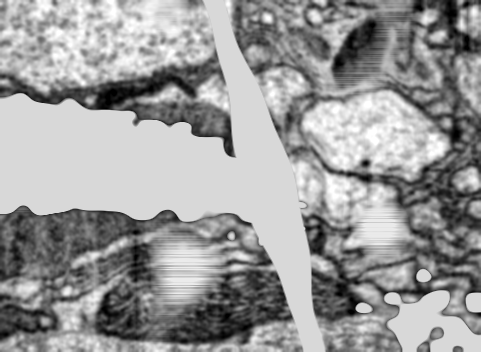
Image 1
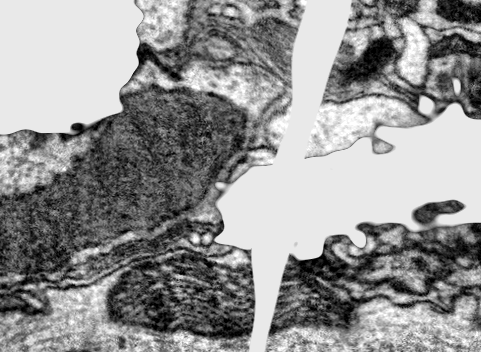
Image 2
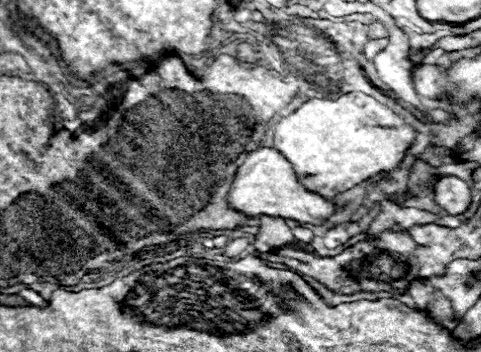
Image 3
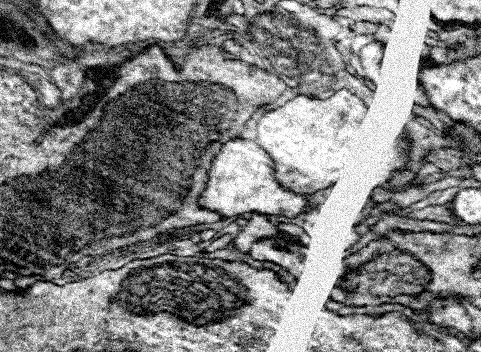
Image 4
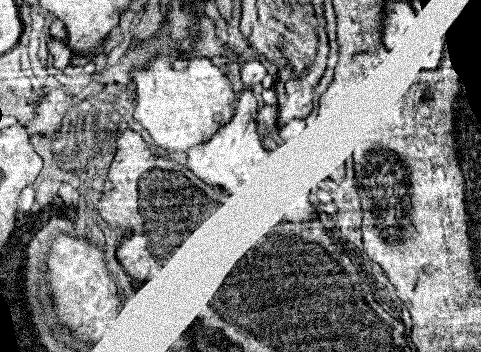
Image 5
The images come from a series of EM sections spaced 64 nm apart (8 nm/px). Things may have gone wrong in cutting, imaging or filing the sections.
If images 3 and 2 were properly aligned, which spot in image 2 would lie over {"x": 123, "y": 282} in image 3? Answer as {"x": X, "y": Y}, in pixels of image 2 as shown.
{"x": 112, "y": 279}

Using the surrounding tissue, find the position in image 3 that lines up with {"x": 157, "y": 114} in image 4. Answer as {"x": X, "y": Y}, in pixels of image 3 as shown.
{"x": 177, "y": 122}

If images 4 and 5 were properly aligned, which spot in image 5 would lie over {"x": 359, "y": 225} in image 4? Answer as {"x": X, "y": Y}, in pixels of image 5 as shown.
{"x": 244, "y": 56}

